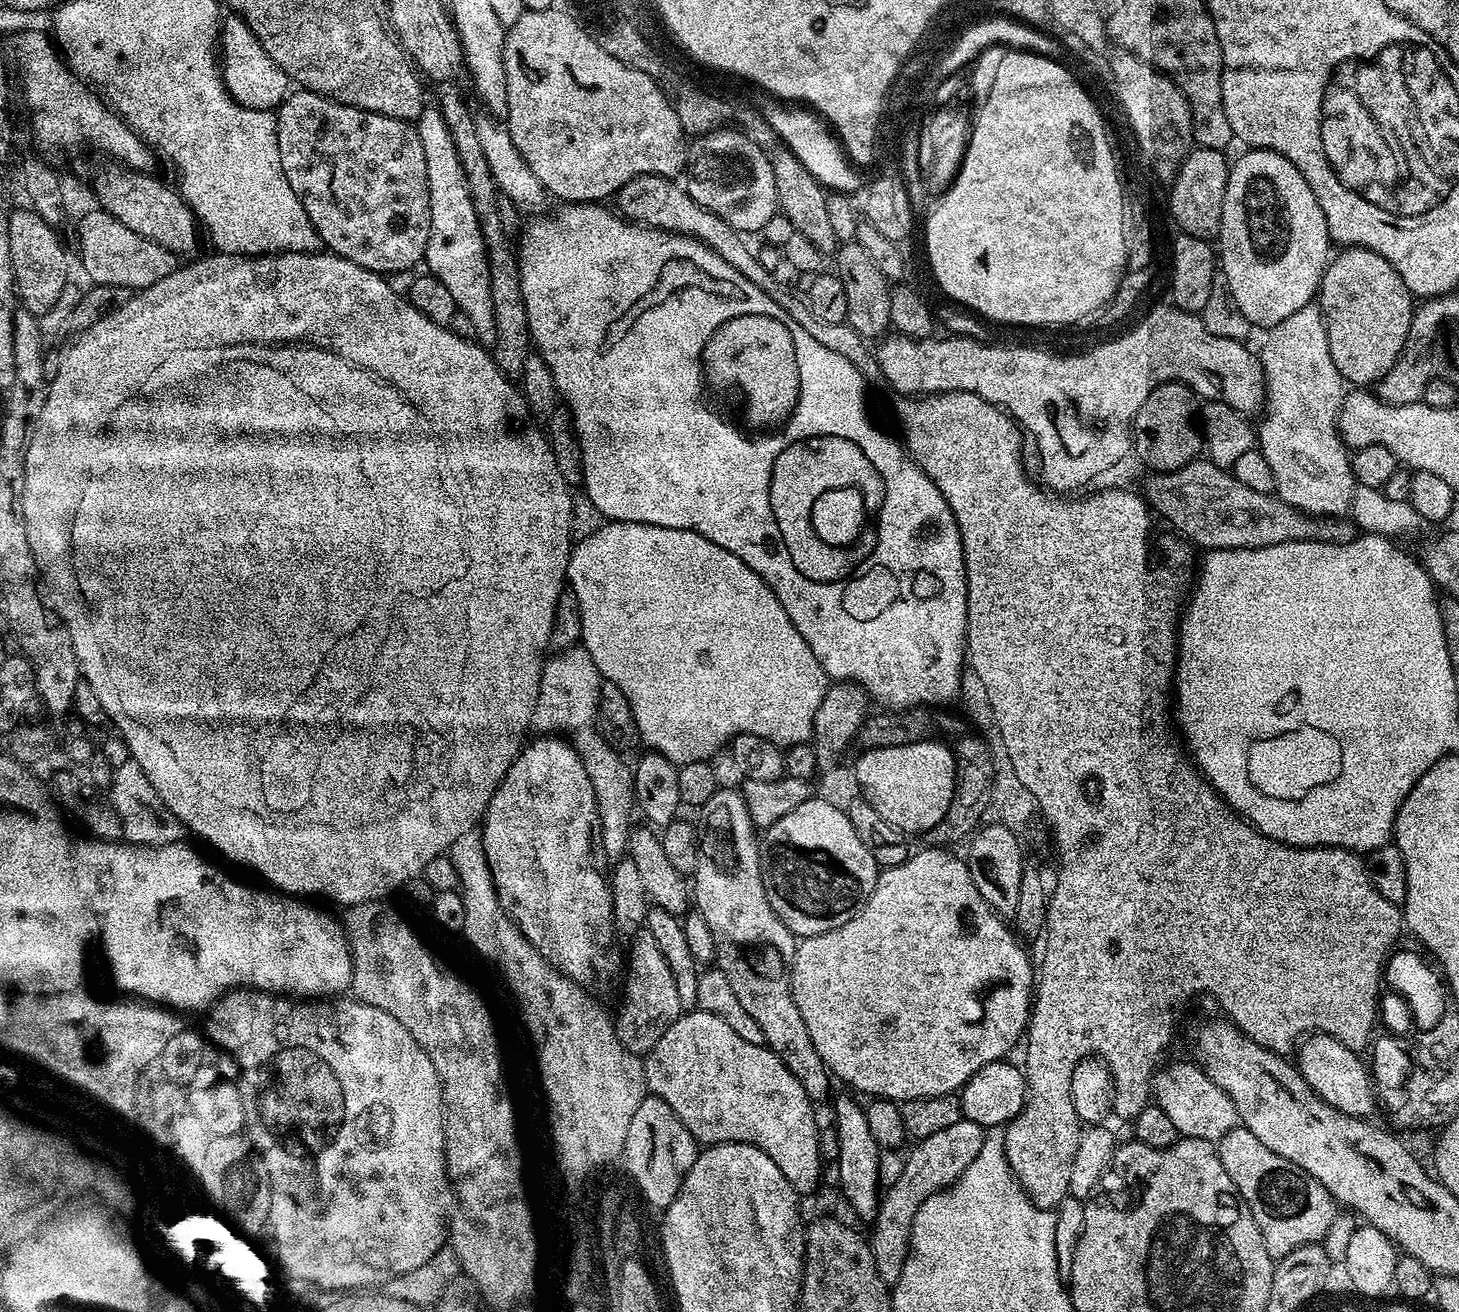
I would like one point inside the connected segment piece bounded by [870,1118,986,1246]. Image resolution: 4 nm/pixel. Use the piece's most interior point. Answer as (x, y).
(939, 1160)

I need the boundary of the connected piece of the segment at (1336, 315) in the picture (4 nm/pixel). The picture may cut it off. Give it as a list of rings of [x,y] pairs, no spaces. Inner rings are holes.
[[[1345,247],[1337,256],[1335,253],[1331,257],[1329,266],[1324,271],[1318,303],[1324,319],[1328,322],[1330,358],[1334,358],[1334,366],[1338,366],[1345,381],[1352,386],[1379,385],[1400,360],[1400,355],[1404,353],[1404,345],[1408,343],[1412,331],[1414,297],[1409,292],[1406,282],[1402,282],[1398,270],[1394,270],[1394,266],[1386,262],[1386,258],[1374,254],[1369,248]]]

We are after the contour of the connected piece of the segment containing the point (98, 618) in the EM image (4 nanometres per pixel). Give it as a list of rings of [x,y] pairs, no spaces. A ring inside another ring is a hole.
[[[317,250],[317,251],[314,251],[314,252],[303,252],[303,251],[288,251],[288,252],[277,252],[277,253],[275,253],[275,254],[269,254],[269,255],[267,255],[267,256],[234,256],[234,255],[231,255],[231,254],[212,254],[212,255],[216,255],[216,256],[204,256],[204,257],[202,257],[202,258],[201,258],[201,260],[196,260],[196,261],[194,261],[194,262],[193,262],[193,264],[188,264],[188,265],[186,265],[186,266],[185,266],[185,268],[184,268],[184,265],[183,265],[183,267],[181,267],[181,268],[180,268],[180,269],[179,269],[179,270],[177,270],[177,271],[175,271],[175,272],[171,272],[171,274],[169,274],[169,275],[168,275],[168,276],[167,276],[167,277],[166,277],[166,278],[162,278],[162,279],[161,279],[161,280],[159,280],[159,281],[158,281],[158,282],[154,282],[154,286],[150,286],[150,287],[149,287],[149,288],[141,288],[141,289],[139,289],[139,291],[137,291],[137,292],[136,292],[136,293],[135,293],[135,294],[134,294],[134,295],[132,295],[132,296],[131,296],[131,297],[130,297],[130,299],[128,299],[128,301],[127,301],[127,302],[125,302],[125,304],[123,304],[123,306],[122,306],[122,307],[120,307],[120,308],[118,308],[118,309],[116,309],[116,311],[115,311],[115,312],[111,312],[111,313],[110,313],[110,314],[106,314],[106,315],[105,315],[105,316],[103,316],[103,318],[101,318],[101,319],[100,319],[100,320],[95,320],[95,322],[93,322],[93,324],[92,324],[92,325],[91,325],[91,326],[90,326],[90,327],[89,327],[89,328],[86,328],[86,329],[83,329],[83,331],[81,331],[81,332],[80,332],[80,333],[79,333],[79,335],[77,335],[77,336],[80,336],[80,337],[78,337],[78,338],[77,338],[77,340],[76,340],[76,341],[74,341],[74,342],[73,342],[73,344],[72,344],[72,345],[70,345],[70,346],[69,346],[69,348],[68,348],[68,349],[66,349],[66,350],[65,350],[65,352],[64,352],[64,361],[62,361],[62,362],[61,362],[61,364],[60,364],[60,365],[58,365],[58,366],[57,366],[57,368],[56,368],[56,377],[54,377],[54,378],[53,378],[53,380],[52,380],[52,377],[51,377],[51,380],[50,380],[50,383],[49,383],[49,384],[48,384],[48,385],[47,385],[47,389],[48,389],[48,396],[47,396],[47,397],[46,397],[46,399],[45,399],[45,400],[44,400],[44,405],[43,405],[43,406],[42,406],[42,410],[41,410],[41,411],[40,411],[40,414],[39,414],[39,416],[37,416],[37,417],[35,417],[35,420],[34,420],[34,423],[33,423],[33,424],[32,424],[32,425],[31,425],[31,428],[30,428],[30,435],[29,435],[29,437],[28,437],[28,442],[27,442],[27,445],[26,445],[26,447],[25,447],[25,450],[24,450],[24,481],[23,481],[23,482],[22,482],[22,494],[21,494],[21,495],[20,495],[20,501],[21,501],[21,502],[22,502],[22,518],[23,518],[23,519],[24,519],[24,521],[25,521],[25,522],[26,522],[26,538],[27,538],[27,539],[28,539],[28,541],[29,541],[29,542],[30,542],[30,550],[31,550],[31,551],[32,551],[32,553],[33,553],[33,554],[34,554],[34,562],[35,562],[35,563],[36,563],[36,566],[37,566],[37,569],[38,569],[38,572],[39,572],[39,575],[40,575],[40,576],[41,576],[41,577],[42,577],[42,580],[43,580],[43,583],[44,583],[44,580],[45,580],[45,582],[46,582],[46,583],[48,583],[48,588],[49,588],[49,590],[50,590],[50,591],[52,591],[52,600],[53,600],[53,602],[54,602],[54,603],[56,603],[56,605],[54,605],[54,611],[55,611],[55,613],[56,613],[56,615],[57,615],[57,616],[59,616],[59,617],[60,617],[60,619],[61,619],[61,620],[63,620],[63,621],[64,621],[64,625],[66,625],[66,626],[67,626],[67,627],[68,627],[68,633],[69,633],[69,634],[70,634],[70,642],[74,642],[74,654],[75,654],[75,655],[76,655],[76,660],[77,660],[77,662],[78,662],[78,663],[79,663],[79,664],[80,664],[80,674],[81,674],[81,677],[83,677],[83,679],[84,679],[84,680],[85,680],[85,681],[86,681],[86,683],[88,683],[88,684],[89,684],[89,686],[90,686],[90,687],[91,687],[91,688],[92,688],[92,693],[93,693],[93,694],[94,694],[94,695],[95,695],[95,696],[96,696],[96,697],[97,697],[97,698],[98,698],[98,702],[102,702],[102,710],[103,710],[103,711],[104,711],[104,713],[106,713],[106,715],[107,715],[107,716],[108,716],[108,719],[109,719],[109,721],[110,721],[110,724],[111,724],[111,727],[113,727],[113,726],[114,726],[114,727],[116,727],[116,728],[117,728],[117,729],[116,729],[116,728],[113,728],[113,729],[115,729],[115,731],[116,731],[116,732],[117,732],[117,733],[119,733],[119,735],[120,735],[120,736],[121,736],[121,737],[122,737],[122,739],[123,739],[123,740],[124,740],[124,742],[125,742],[125,744],[126,744],[126,746],[127,746],[127,747],[128,747],[128,754],[129,754],[129,757],[130,757],[130,759],[131,759],[131,760],[133,760],[133,761],[134,761],[134,762],[135,762],[135,764],[136,764],[136,765],[138,765],[138,766],[139,766],[139,767],[140,767],[140,769],[141,769],[141,771],[142,771],[142,772],[143,772],[143,773],[144,773],[144,779],[145,779],[145,781],[147,781],[147,783],[148,783],[148,784],[149,784],[149,785],[150,785],[150,788],[151,788],[151,791],[152,791],[152,792],[153,792],[153,793],[154,793],[154,796],[155,796],[155,799],[156,799],[156,796],[157,796],[157,798],[158,798],[158,799],[160,799],[160,800],[161,800],[161,802],[162,802],[162,803],[164,803],[164,804],[165,804],[165,806],[166,806],[166,807],[168,807],[168,812],[169,812],[169,813],[168,813],[168,812],[167,812],[167,815],[168,815],[168,816],[169,816],[169,817],[172,817],[172,818],[175,818],[175,819],[176,819],[176,820],[177,820],[177,821],[179,821],[179,823],[180,823],[180,824],[181,824],[181,825],[183,825],[183,827],[184,827],[184,828],[185,828],[185,829],[187,829],[187,831],[188,831],[188,828],[189,828],[189,830],[190,830],[190,831],[192,831],[192,832],[193,832],[193,834],[194,834],[194,835],[196,835],[196,836],[201,836],[201,838],[202,838],[202,839],[204,839],[204,840],[205,840],[205,842],[206,842],[206,843],[208,843],[208,844],[209,844],[209,846],[210,846],[210,847],[212,847],[212,848],[213,848],[213,850],[214,850],[214,851],[216,851],[216,852],[217,852],[217,854],[218,854],[218,855],[220,855],[220,856],[225,856],[225,858],[226,858],[226,859],[228,859],[228,860],[229,860],[229,862],[230,862],[230,863],[232,863],[232,864],[237,864],[237,866],[238,866],[238,867],[240,867],[240,868],[249,868],[249,870],[250,870],[250,871],[252,871],[252,872],[253,872],[253,874],[254,874],[254,875],[256,875],[256,876],[261,876],[261,878],[262,878],[262,879],[264,879],[264,880],[265,880],[265,882],[264,882],[264,881],[263,881],[263,883],[264,883],[264,884],[265,884],[265,885],[267,885],[267,887],[268,887],[268,888],[269,888],[269,889],[272,889],[272,890],[275,890],[275,891],[276,891],[276,892],[277,892],[277,893],[280,893],[280,894],[282,894],[282,880],[284,880],[284,884],[286,884],[286,894],[287,894],[287,895],[289,895],[289,896],[291,896],[291,897],[293,897],[293,898],[312,898],[312,897],[308,897],[308,896],[321,896],[321,898],[322,898],[322,899],[324,899],[324,900],[329,900],[329,902],[330,902],[330,903],[332,903],[332,904],[344,904],[344,905],[343,905],[343,906],[351,906],[351,905],[354,905],[354,904],[365,904],[365,903],[366,903],[366,902],[370,902],[370,901],[371,901],[371,900],[378,900],[378,901],[383,901],[383,900],[384,900],[384,899],[385,899],[385,898],[388,898],[388,897],[391,897],[391,896],[388,896],[388,895],[390,895],[390,894],[391,894],[391,892],[392,892],[392,891],[394,891],[394,890],[395,890],[395,888],[397,888],[397,890],[400,890],[400,889],[403,889],[403,888],[404,888],[404,887],[405,887],[405,886],[407,886],[407,885],[409,885],[409,884],[411,884],[411,883],[413,883],[413,881],[415,881],[415,880],[416,880],[416,879],[417,879],[417,877],[419,877],[419,876],[420,876],[420,875],[421,875],[421,873],[423,873],[423,870],[424,870],[424,867],[425,867],[425,866],[426,866],[426,862],[431,862],[431,860],[432,860],[432,859],[434,859],[434,858],[438,858],[438,857],[439,857],[439,856],[443,856],[443,855],[445,855],[445,853],[447,853],[447,852],[448,852],[448,851],[449,851],[449,849],[451,849],[451,847],[452,847],[452,844],[453,844],[453,843],[454,843],[454,842],[458,842],[458,838],[462,838],[462,837],[463,837],[463,836],[465,836],[465,834],[467,834],[467,832],[470,832],[470,831],[473,831],[473,829],[475,829],[475,828],[476,828],[476,827],[477,827],[477,825],[479,825],[479,824],[480,824],[480,823],[481,823],[481,821],[483,821],[483,818],[484,818],[484,812],[485,812],[485,811],[486,811],[486,810],[487,810],[487,806],[488,806],[488,803],[489,803],[489,802],[490,802],[490,800],[491,800],[491,796],[492,796],[492,795],[494,795],[494,793],[495,793],[495,791],[496,791],[496,790],[498,790],[498,788],[499,788],[499,784],[500,784],[500,783],[502,783],[502,782],[503,782],[503,780],[504,780],[504,776],[505,776],[505,774],[506,774],[506,773],[507,773],[507,771],[508,771],[508,770],[510,770],[510,768],[511,768],[511,766],[512,766],[512,764],[513,764],[513,763],[514,763],[514,762],[515,762],[515,760],[516,760],[516,756],[517,756],[517,755],[519,755],[519,753],[520,753],[520,751],[521,751],[521,749],[522,749],[522,748],[524,748],[524,746],[525,746],[525,744],[526,744],[526,737],[525,737],[525,738],[524,738],[524,735],[526,735],[526,734],[527,734],[527,732],[528,732],[528,728],[529,728],[529,732],[530,732],[530,729],[531,729],[531,728],[532,728],[532,727],[533,727],[533,724],[534,724],[534,717],[535,717],[535,715],[536,715],[536,703],[537,703],[537,702],[538,702],[538,694],[539,694],[539,693],[540,693],[540,683],[541,683],[541,682],[542,682],[542,674],[543,674],[543,673],[544,673],[544,666],[545,666],[545,663],[546,663],[546,655],[545,655],[545,656],[544,656],[544,651],[546,651],[546,650],[547,650],[547,651],[549,651],[549,648],[550,648],[550,645],[551,645],[551,643],[552,643],[552,627],[553,627],[553,626],[554,626],[554,622],[555,622],[555,621],[556,621],[556,607],[557,607],[557,606],[558,606],[558,604],[559,604],[559,602],[560,602],[560,598],[561,598],[561,596],[563,596],[563,595],[564,595],[564,593],[565,593],[565,591],[566,591],[566,581],[567,581],[567,579],[568,579],[568,563],[569,563],[569,562],[570,562],[570,556],[571,556],[571,554],[572,554],[572,547],[573,547],[573,545],[574,545],[574,535],[573,535],[573,536],[572,536],[572,492],[573,492],[573,489],[572,489],[572,488],[571,488],[571,487],[570,487],[570,485],[569,485],[569,483],[568,483],[568,481],[567,481],[567,480],[564,480],[564,479],[563,479],[563,478],[562,478],[562,474],[561,474],[561,473],[560,473],[560,471],[559,471],[559,470],[558,470],[558,466],[557,466],[557,465],[556,465],[556,456],[555,456],[555,455],[554,455],[554,454],[553,454],[553,453],[552,453],[552,445],[551,445],[551,443],[550,443],[550,441],[549,441],[549,439],[548,439],[548,437],[547,437],[547,435],[545,435],[545,433],[544,433],[544,432],[543,432],[543,431],[541,431],[541,429],[540,429],[540,432],[539,432],[539,430],[538,430],[538,429],[536,429],[536,428],[531,428],[531,426],[530,426],[530,425],[528,425],[528,420],[529,420],[529,421],[530,421],[530,409],[529,409],[529,404],[528,404],[528,403],[527,403],[527,401],[526,401],[526,400],[525,400],[525,396],[524,396],[524,394],[523,394],[523,391],[521,391],[521,389],[520,389],[520,388],[519,388],[519,387],[517,387],[517,385],[516,385],[516,384],[515,384],[515,383],[514,383],[514,380],[513,380],[513,377],[511,377],[511,376],[507,376],[507,374],[506,374],[506,373],[505,373],[505,372],[503,372],[503,370],[502,370],[502,369],[500,369],[500,367],[499,367],[499,366],[498,366],[498,365],[496,365],[496,359],[494,359],[494,357],[493,357],[493,356],[492,356],[492,354],[491,354],[491,351],[489,351],[489,349],[488,349],[488,348],[487,348],[487,347],[485,347],[485,345],[483,345],[483,344],[481,344],[481,343],[479,343],[479,342],[477,342],[477,341],[476,341],[476,340],[467,340],[467,339],[466,339],[466,338],[462,338],[462,337],[459,337],[459,336],[458,336],[458,334],[456,334],[456,333],[454,333],[454,332],[452,332],[452,331],[451,331],[451,329],[450,329],[450,328],[449,328],[449,327],[448,327],[448,326],[445,326],[445,325],[442,325],[442,324],[439,324],[439,323],[438,323],[438,322],[436,322],[436,321],[434,321],[434,320],[431,320],[431,319],[430,319],[430,318],[428,318],[428,317],[427,317],[427,316],[426,316],[426,314],[422,314],[422,310],[418,310],[418,309],[417,309],[417,308],[416,308],[416,307],[415,307],[415,306],[414,306],[414,305],[412,305],[412,303],[411,303],[411,302],[410,302],[410,301],[409,301],[409,300],[408,300],[408,298],[407,298],[407,295],[404,295],[404,294],[401,294],[401,293],[400,293],[400,292],[399,292],[399,291],[397,291],[397,289],[395,289],[395,288],[393,288],[393,287],[392,287],[392,285],[391,285],[391,283],[389,283],[389,281],[388,281],[388,280],[387,280],[387,279],[385,279],[385,277],[384,277],[384,276],[383,276],[383,275],[381,275],[381,273],[378,273],[378,272],[371,272],[371,271],[370,271],[370,270],[366,270],[366,269],[365,269],[365,268],[363,268],[363,267],[362,267],[362,266],[358,266],[358,265],[357,265],[357,264],[355,264],[355,263],[354,263],[354,262],[350,262],[350,261],[349,261],[349,260],[347,260],[347,259],[346,259],[346,258],[342,258],[342,257],[341,257],[341,256],[337,256],[337,255],[336,255],[336,253],[334,253],[334,252],[330,252],[330,251],[327,251],[327,250]],[[360,324],[364,324],[364,328],[366,328],[366,324],[368,324],[368,328],[370,328],[370,330],[376,330],[376,332],[374,332],[374,334],[378,334],[378,336],[386,336],[386,338],[390,338],[390,348],[394,348],[394,352],[390,352],[390,356],[392,356],[392,354],[394,354],[394,356],[392,356],[392,358],[390,358],[390,362],[386,362],[386,366],[384,366],[384,373],[383,373],[383,372],[379,372],[379,371],[376,371],[376,370],[375,370],[375,369],[374,369],[374,370],[370,370],[370,372],[368,372],[368,370],[362,370],[362,372],[360,372],[360,371],[358,371],[358,369],[357,369],[357,368],[349,368],[349,364],[348,364],[348,363],[347,363],[347,362],[344,362],[344,361],[343,361],[343,358],[342,358],[342,357],[341,357],[341,356],[340,356],[340,355],[339,355],[339,353],[337,353],[337,352],[332,352],[332,351],[331,351],[331,350],[329,350],[329,348],[325,348],[325,346],[324,346],[324,345],[323,345],[323,344],[322,344],[322,342],[321,342],[321,341],[320,341],[320,338],[326,338],[326,340],[330,340],[330,338],[332,338],[332,340],[334,340],[334,336],[332,336],[332,334],[334,334],[334,330],[336,330],[336,338],[340,338],[340,336],[338,336],[338,334],[346,334],[346,332],[348,332],[348,328],[350,328],[350,330],[354,330],[354,328],[358,328],[358,330],[362,330],[362,326],[360,326]],[[264,720],[280,720],[280,728],[278,728],[278,736],[276,736],[276,780],[272,780],[272,856],[270,856],[270,848],[262,848],[262,786],[256,786],[256,784],[250,784],[250,766],[252,766],[252,762],[254,762],[254,758],[256,758],[256,754],[258,754],[258,750],[260,750],[260,746],[262,746],[262,742],[264,742]]]

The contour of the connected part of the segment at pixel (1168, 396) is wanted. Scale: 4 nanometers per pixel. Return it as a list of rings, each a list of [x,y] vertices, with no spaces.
[[[1186,384],[1160,385],[1146,398],[1134,421],[1134,448],[1153,473],[1177,472],[1202,452],[1202,428],[1198,423],[1198,397]]]

